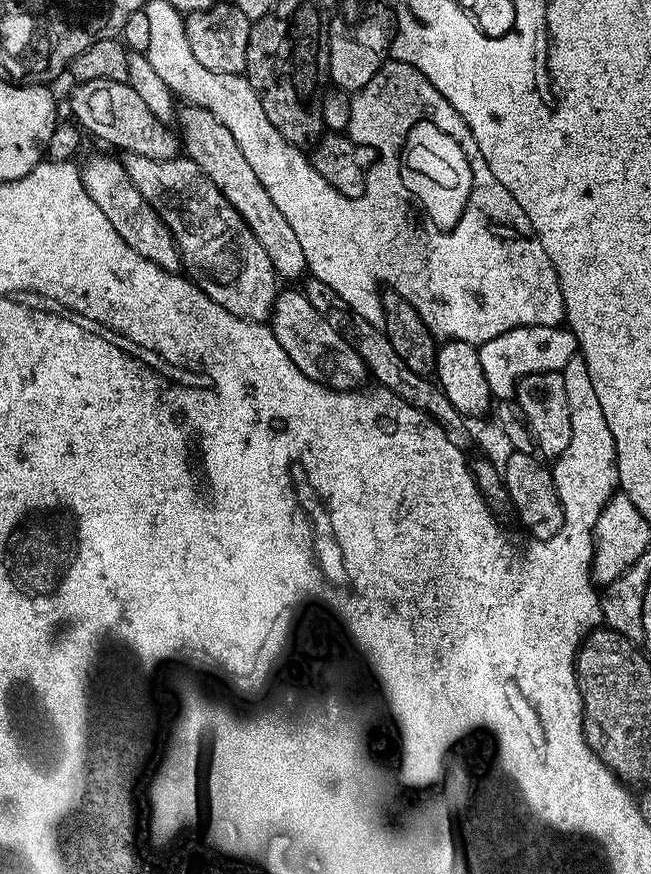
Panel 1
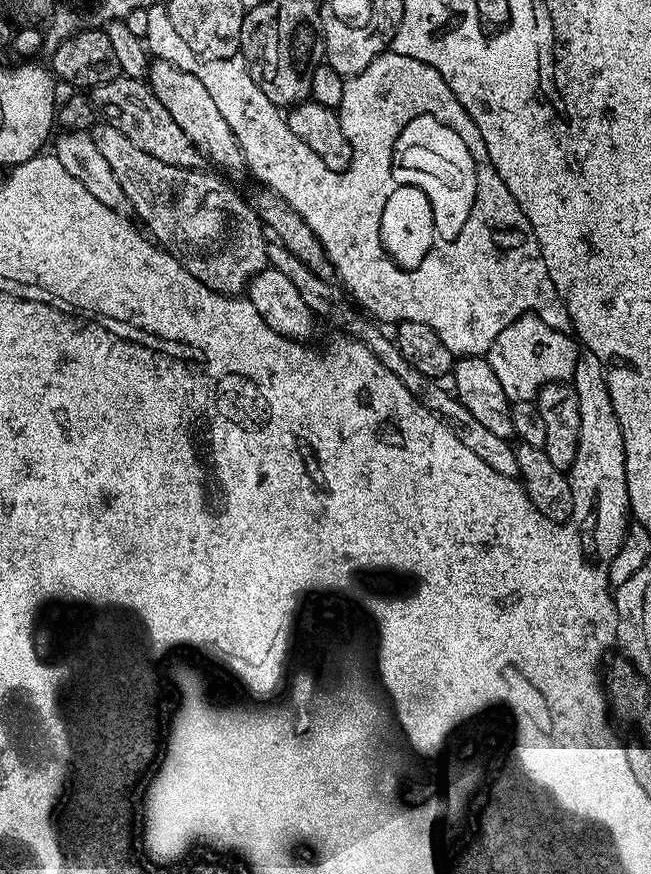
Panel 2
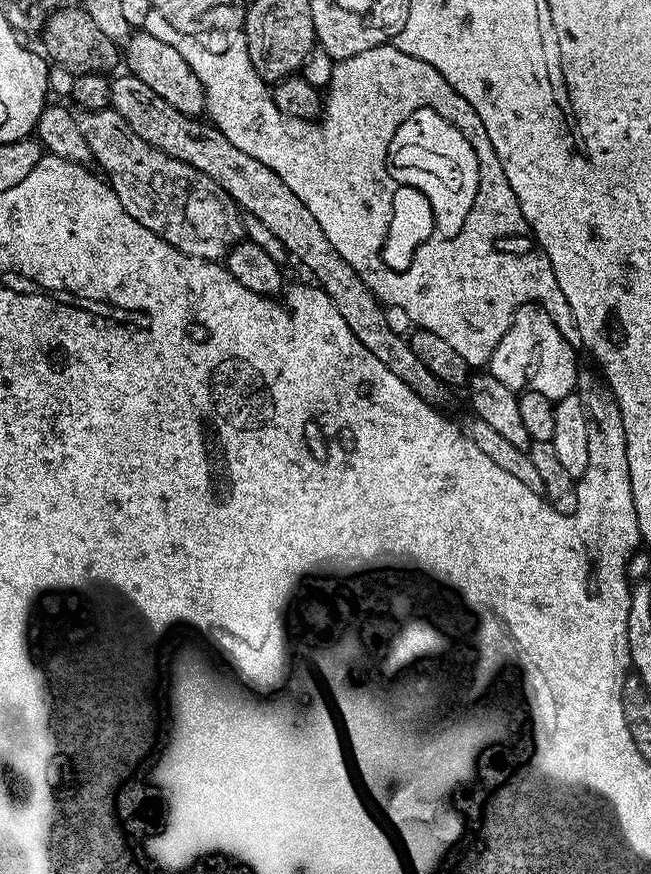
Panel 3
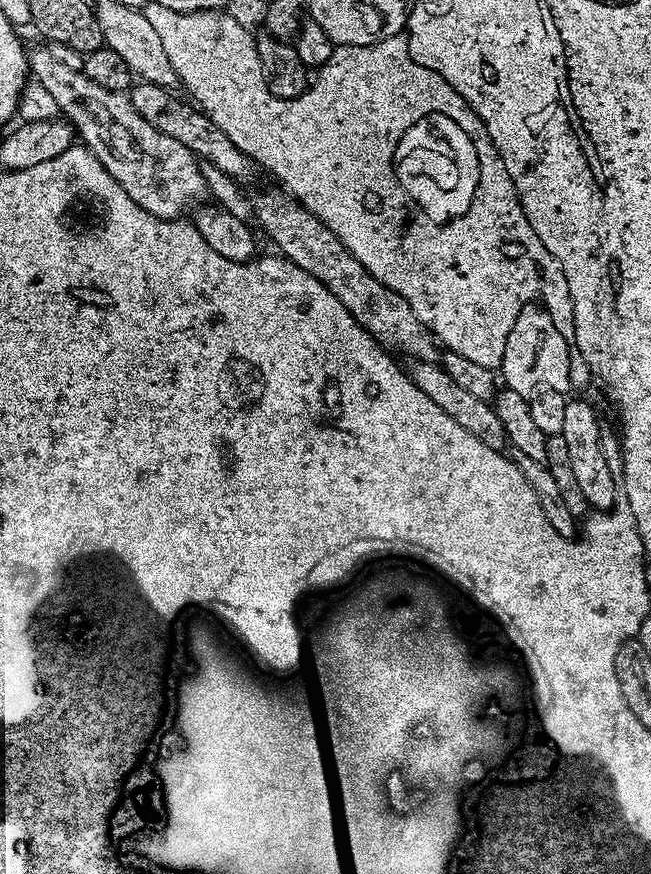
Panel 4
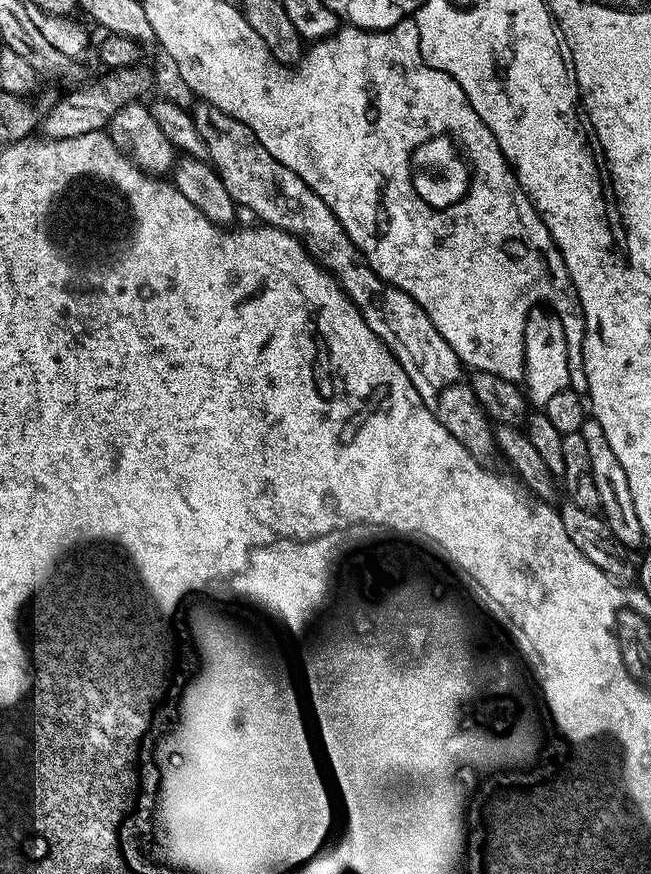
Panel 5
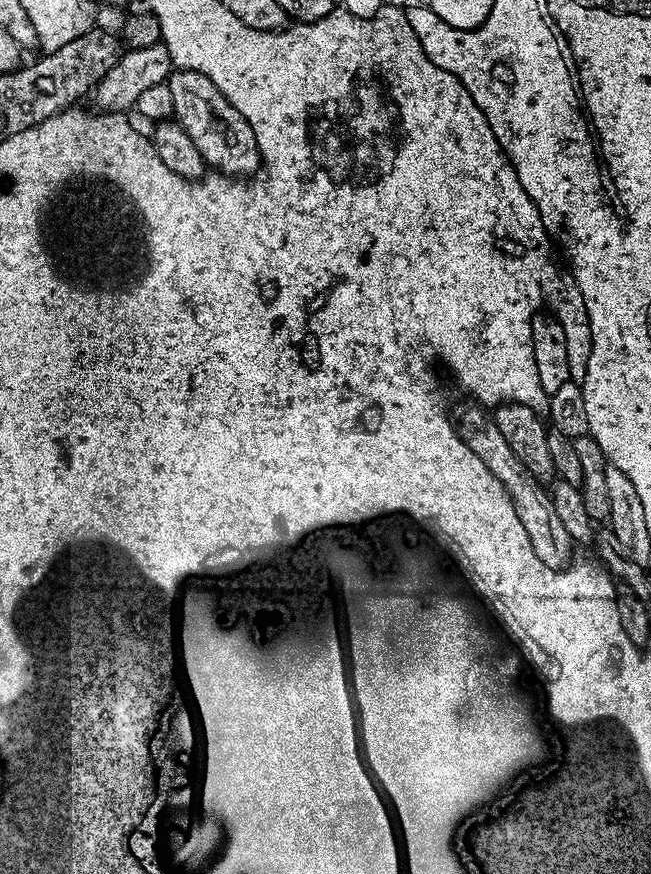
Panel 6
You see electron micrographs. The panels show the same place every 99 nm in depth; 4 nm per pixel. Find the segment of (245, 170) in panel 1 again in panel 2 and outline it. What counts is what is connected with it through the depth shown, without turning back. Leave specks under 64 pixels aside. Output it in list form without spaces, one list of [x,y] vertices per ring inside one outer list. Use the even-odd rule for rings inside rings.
[[[153,59],[148,66],[146,83],[151,88],[154,98],[158,98],[162,106],[166,106],[170,118],[178,122],[182,134],[186,134],[186,138],[194,142],[194,146],[203,153],[211,165],[217,164],[214,165],[217,169],[225,168],[220,169],[225,173],[240,172],[243,168],[245,171],[244,149],[238,146],[238,138],[234,138],[226,118],[222,118],[222,110],[218,110],[214,98],[210,98],[210,90],[202,86],[202,82],[194,73],[182,70],[169,60]]]

